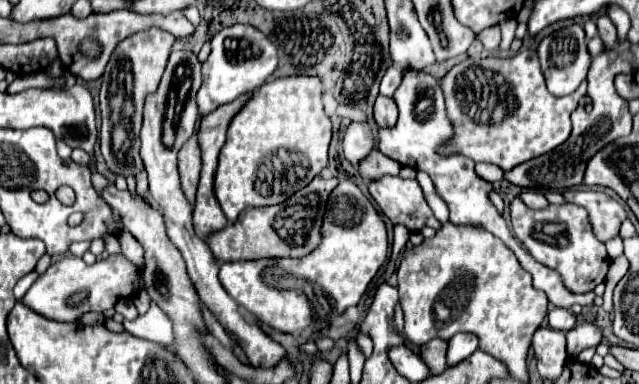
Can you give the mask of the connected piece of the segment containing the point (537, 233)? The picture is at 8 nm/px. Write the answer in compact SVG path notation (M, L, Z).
M514 197L510 203L510 217L514 235L522 241L528 253L536 261L554 269L562 277L566 289L574 293L588 293L594 291L594 287L604 281L610 257L606 253L604 243L600 243L594 237L588 213L582 207L566 203L566 205L550 205L546 209L532 209L526 207L526 203L522 203L520 197Z

